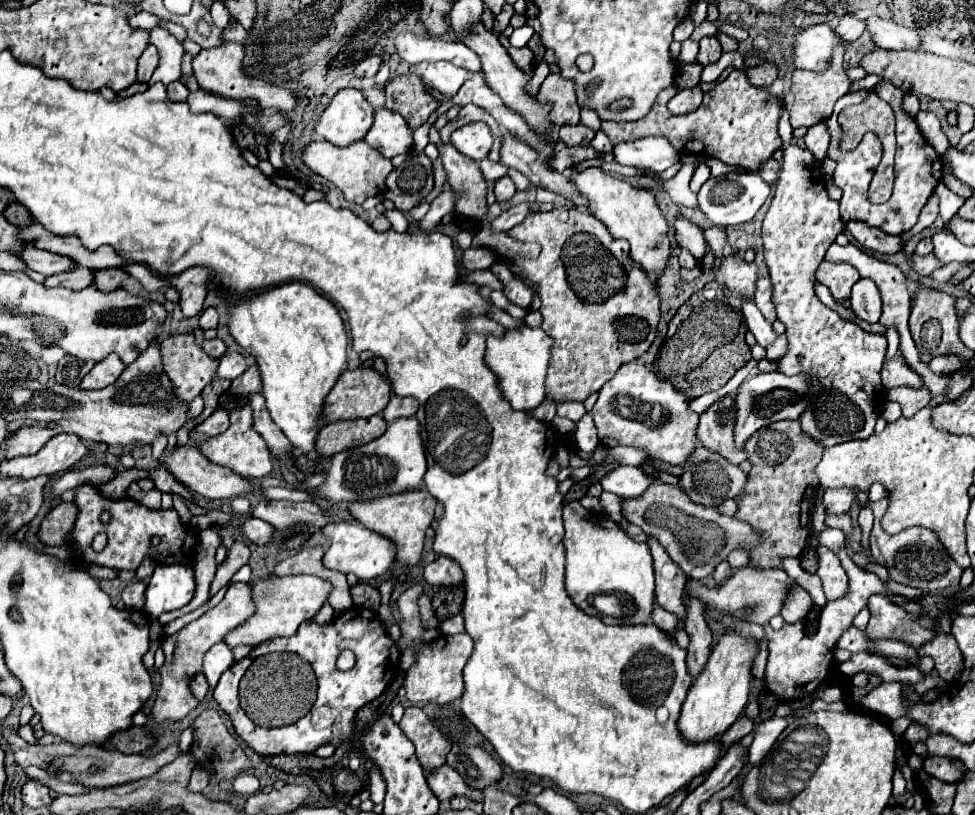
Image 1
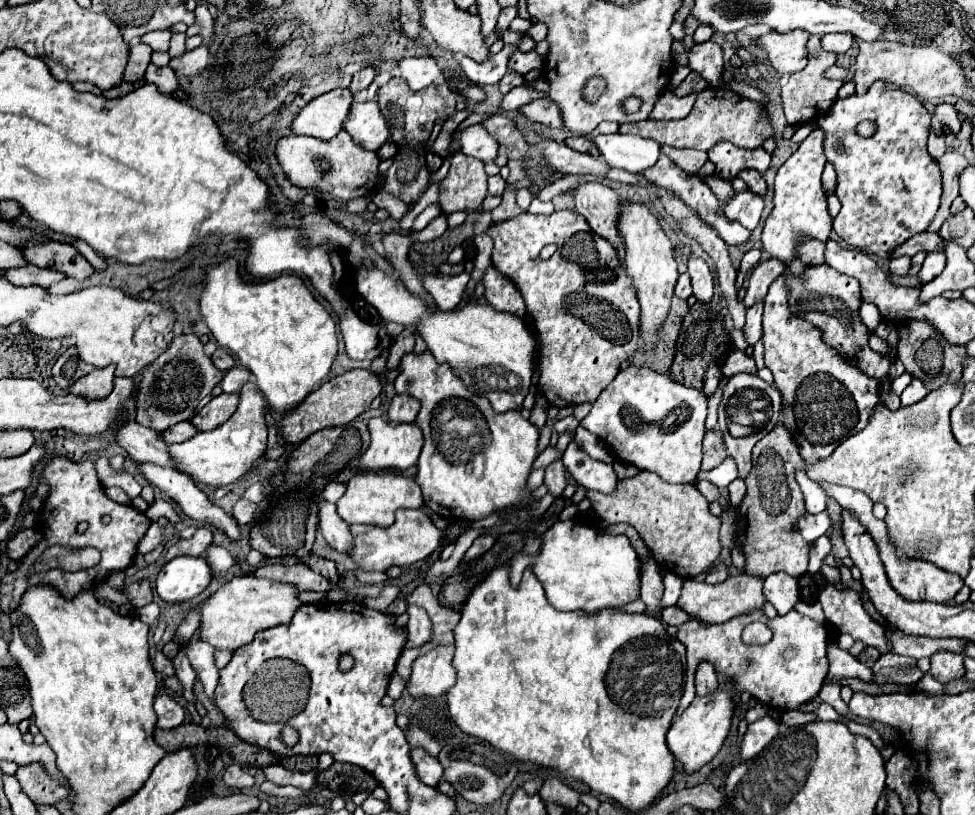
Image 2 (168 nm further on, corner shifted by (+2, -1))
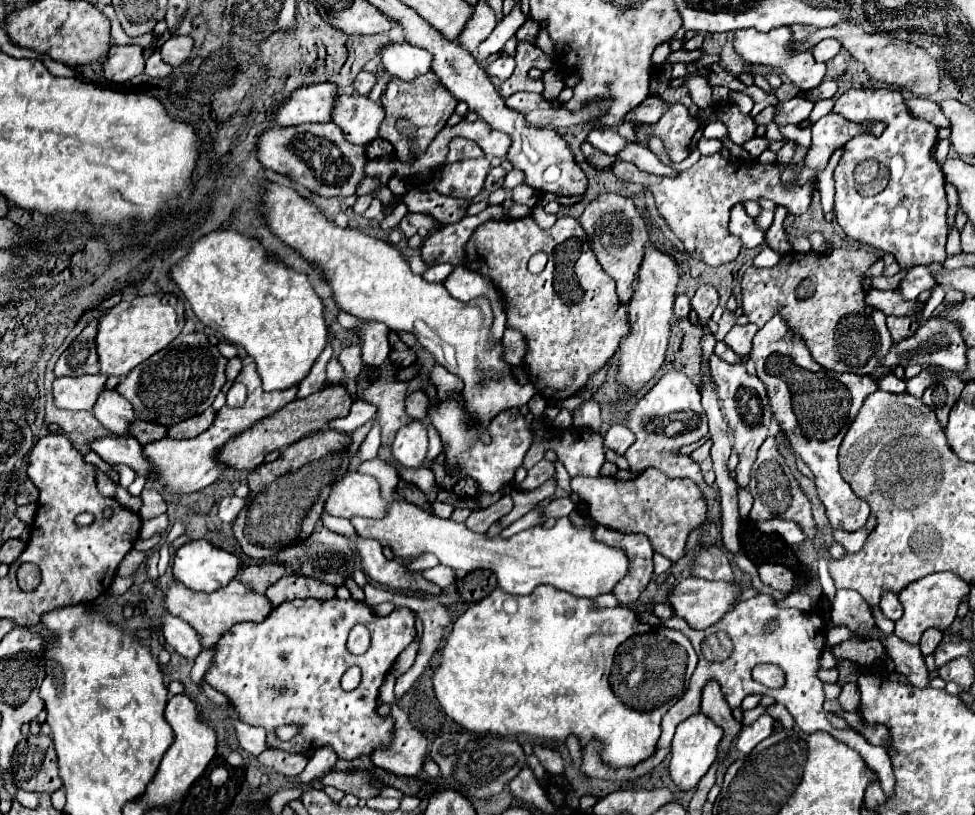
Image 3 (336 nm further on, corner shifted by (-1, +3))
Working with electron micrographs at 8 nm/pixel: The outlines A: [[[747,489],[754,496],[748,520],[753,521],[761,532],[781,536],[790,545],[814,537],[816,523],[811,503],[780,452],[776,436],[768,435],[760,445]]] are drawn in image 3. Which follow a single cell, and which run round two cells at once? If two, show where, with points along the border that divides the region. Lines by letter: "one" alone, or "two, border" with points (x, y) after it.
A: two, border (756, 524), (770, 517), (790, 519), (802, 528), (808, 538)

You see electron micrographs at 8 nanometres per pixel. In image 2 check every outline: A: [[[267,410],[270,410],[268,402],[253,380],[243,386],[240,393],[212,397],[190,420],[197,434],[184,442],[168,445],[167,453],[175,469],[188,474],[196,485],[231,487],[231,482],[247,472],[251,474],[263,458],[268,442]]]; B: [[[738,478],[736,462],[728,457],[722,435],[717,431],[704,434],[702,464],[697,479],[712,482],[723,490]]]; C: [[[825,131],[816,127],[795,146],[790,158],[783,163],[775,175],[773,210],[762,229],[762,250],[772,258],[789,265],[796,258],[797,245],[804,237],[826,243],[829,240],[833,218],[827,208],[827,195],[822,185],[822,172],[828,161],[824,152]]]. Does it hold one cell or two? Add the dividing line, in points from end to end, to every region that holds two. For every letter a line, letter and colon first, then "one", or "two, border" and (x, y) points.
A: two, border (240, 393), (234, 412), (225, 421), (213, 429), (197, 431)
B: two, border (728, 457), (713, 469), (700, 471)
C: one

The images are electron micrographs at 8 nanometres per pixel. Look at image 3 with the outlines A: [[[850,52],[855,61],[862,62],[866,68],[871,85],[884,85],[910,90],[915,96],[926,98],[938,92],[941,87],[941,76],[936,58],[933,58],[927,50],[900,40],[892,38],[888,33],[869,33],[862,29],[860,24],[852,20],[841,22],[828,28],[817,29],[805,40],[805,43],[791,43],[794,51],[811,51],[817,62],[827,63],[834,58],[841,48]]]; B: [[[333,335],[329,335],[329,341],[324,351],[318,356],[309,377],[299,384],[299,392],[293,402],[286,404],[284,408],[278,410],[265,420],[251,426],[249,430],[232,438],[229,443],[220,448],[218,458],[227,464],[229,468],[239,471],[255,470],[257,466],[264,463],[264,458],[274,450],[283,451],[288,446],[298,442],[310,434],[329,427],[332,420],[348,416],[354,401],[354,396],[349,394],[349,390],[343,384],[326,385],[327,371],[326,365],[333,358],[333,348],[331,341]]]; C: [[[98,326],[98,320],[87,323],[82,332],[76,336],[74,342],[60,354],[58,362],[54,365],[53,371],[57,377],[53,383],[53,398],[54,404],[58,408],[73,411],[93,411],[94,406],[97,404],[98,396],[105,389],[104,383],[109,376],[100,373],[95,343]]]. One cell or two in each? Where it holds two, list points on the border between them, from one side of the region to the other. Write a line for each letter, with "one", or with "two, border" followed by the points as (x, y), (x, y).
A: two, border (843, 46), (832, 37), (818, 41), (809, 49)
B: two, border (325, 384), (322, 388), (309, 393), (305, 397), (297, 397)
C: two, border (99, 373), (78, 375), (57, 377)

